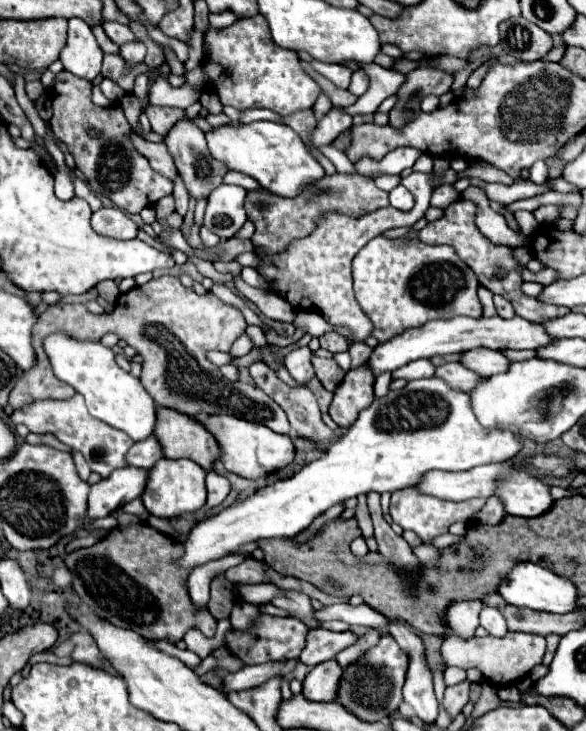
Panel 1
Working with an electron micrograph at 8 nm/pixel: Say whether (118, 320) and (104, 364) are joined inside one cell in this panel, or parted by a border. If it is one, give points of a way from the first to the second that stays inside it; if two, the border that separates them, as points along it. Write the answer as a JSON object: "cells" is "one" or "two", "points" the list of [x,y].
{"cells":"two","points":[[77,393],[75,388],[62,382],[54,374],[50,359],[44,350],[44,340],[50,334],[64,333],[77,341],[100,341]]}

